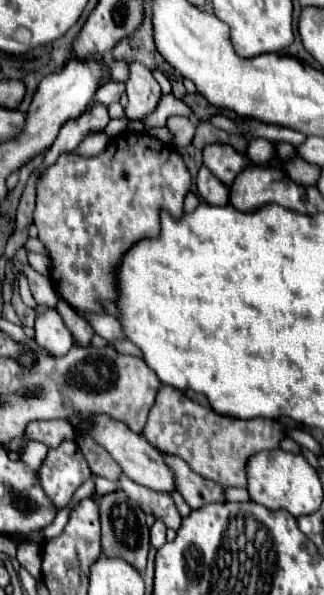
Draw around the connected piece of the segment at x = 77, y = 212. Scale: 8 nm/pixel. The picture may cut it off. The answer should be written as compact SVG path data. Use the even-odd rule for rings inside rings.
M123 132L107 144L107 148L91 158L81 158L77 152L63 152L53 166L37 182L37 206L33 222L39 230L39 240L51 256L51 278L59 296L79 312L101 312L101 300L115 302L115 268L127 248L141 238L159 234L159 210L165 208L173 218L183 214L183 198L191 188L189 170L179 152L165 148L163 142L143 132Z

